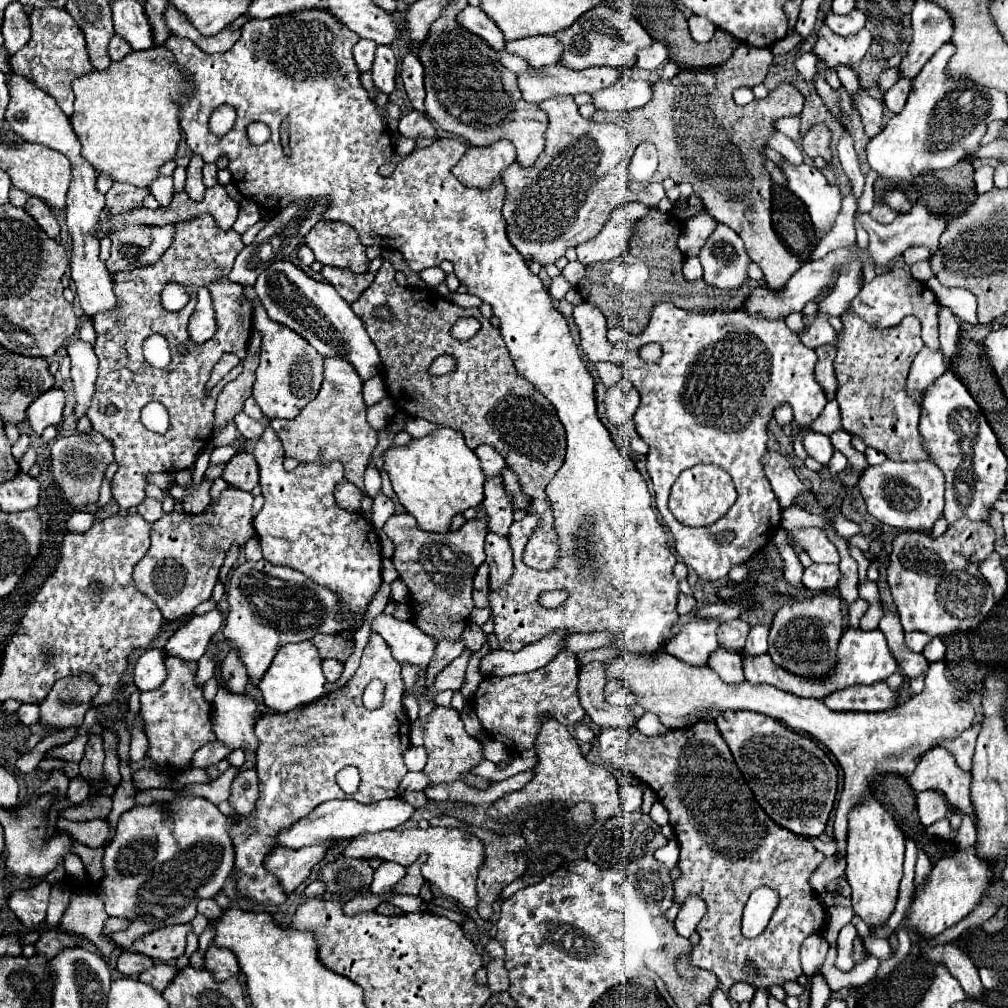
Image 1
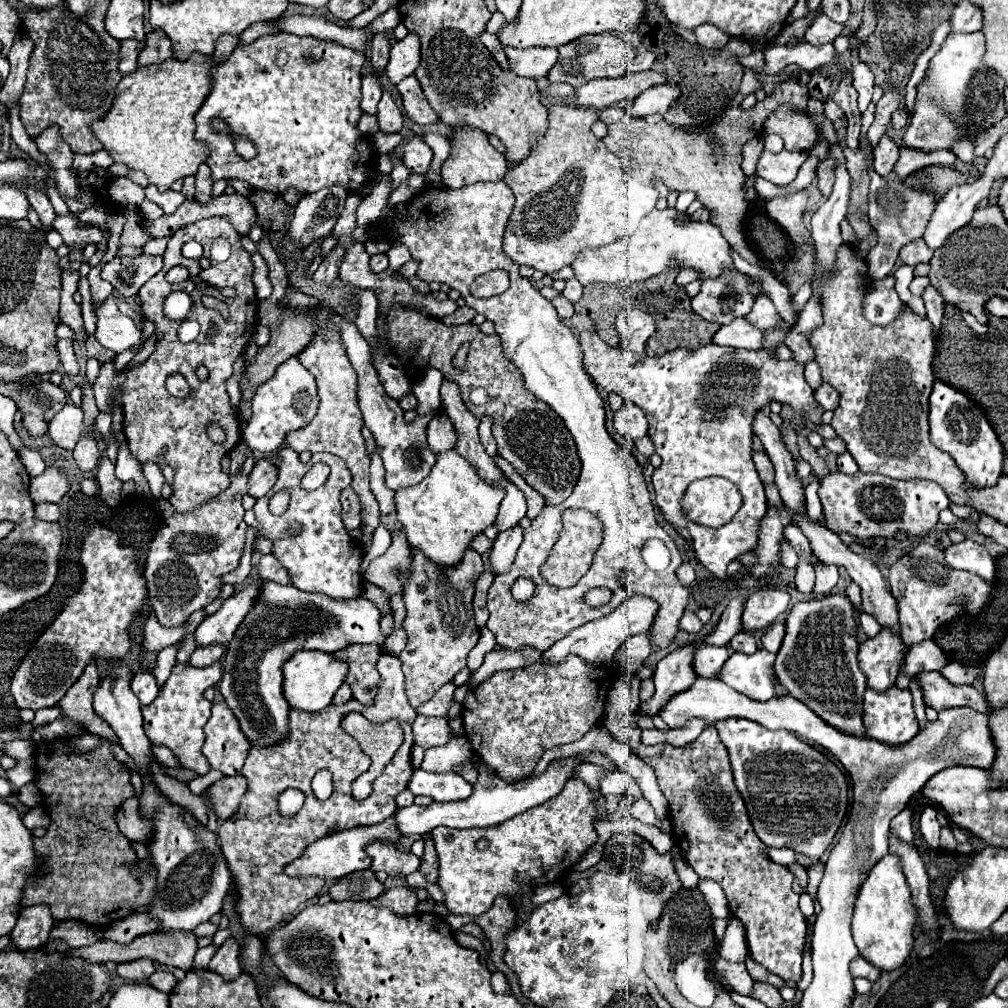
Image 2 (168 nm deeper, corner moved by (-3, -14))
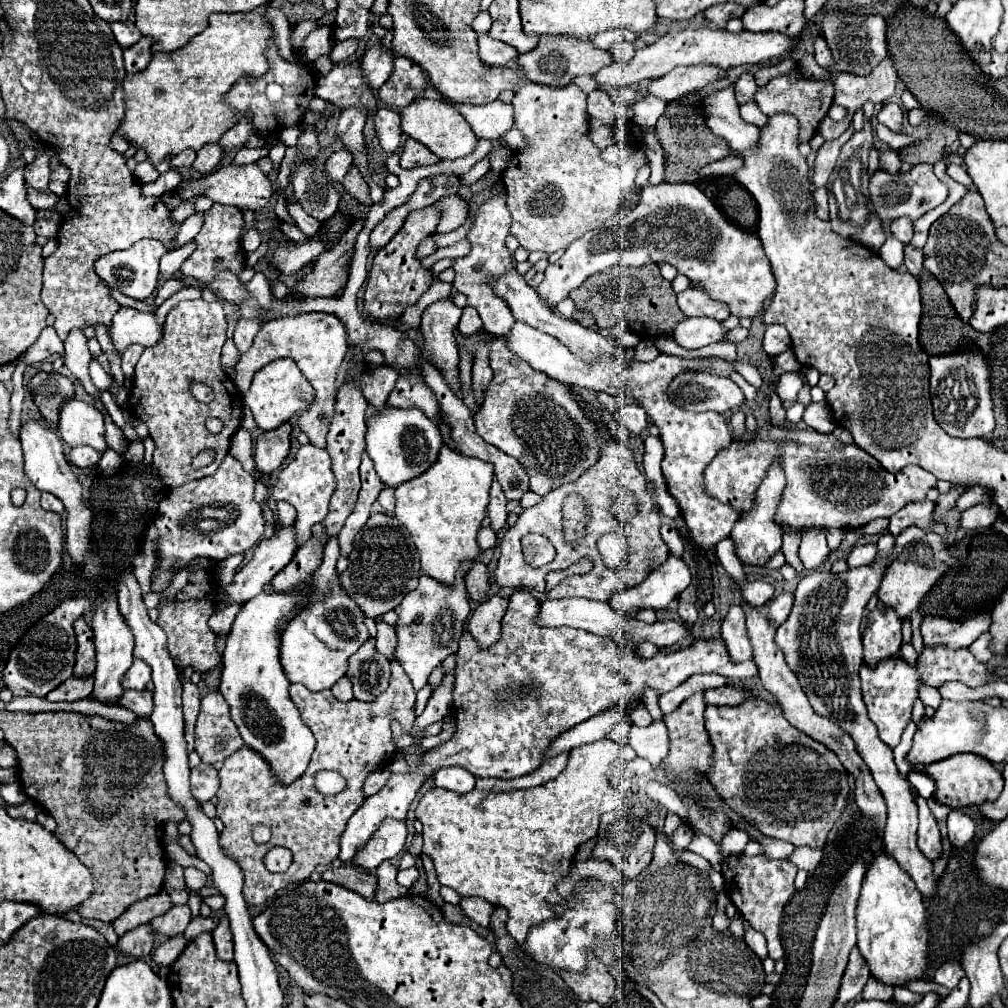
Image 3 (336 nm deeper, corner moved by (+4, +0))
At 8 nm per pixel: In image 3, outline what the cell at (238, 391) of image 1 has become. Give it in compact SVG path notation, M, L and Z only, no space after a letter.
M362 217L354 221L354 225L346 231L346 235L342 235L342 239L328 249L318 263L314 265L314 269L302 277L302 281L298 281L296 285L296 293L302 297L334 297L338 295L346 283L350 273L346 271L348 261L354 253L354 245L356 245L356 237L362 231Z

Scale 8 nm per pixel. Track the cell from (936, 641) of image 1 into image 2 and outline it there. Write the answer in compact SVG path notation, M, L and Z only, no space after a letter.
M949 663L943 671L939 671L949 683L953 685L971 685L973 679L977 675L981 675L981 667L961 667L961 665L955 665L955 663Z

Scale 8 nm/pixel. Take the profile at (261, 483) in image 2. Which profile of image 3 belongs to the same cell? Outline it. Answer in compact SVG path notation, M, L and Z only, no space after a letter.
M284 423L278 429L266 431L256 439L254 461L260 473L270 475L284 463L284 459L290 453L290 433L292 433L292 425Z

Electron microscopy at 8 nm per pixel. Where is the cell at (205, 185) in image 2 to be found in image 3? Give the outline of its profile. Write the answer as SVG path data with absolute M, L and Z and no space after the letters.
M208 143L208 145L204 145L204 147L196 153L196 161L192 163L196 171L208 175L208 173L212 173L212 171L218 167L218 163L220 163L222 157L224 157L224 149L218 147L218 145L220 145L220 143Z

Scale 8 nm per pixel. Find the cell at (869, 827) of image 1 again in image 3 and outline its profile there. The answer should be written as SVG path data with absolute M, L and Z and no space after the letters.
M880 853L872 867L868 869L860 899L858 899L858 949L866 959L874 979L890 987L906 987L910 981L926 979L926 969L930 967L930 947L928 947L928 919L924 901L906 871L898 863Z

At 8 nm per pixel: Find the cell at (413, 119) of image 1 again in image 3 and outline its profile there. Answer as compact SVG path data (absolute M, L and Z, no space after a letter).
M408 139L404 143L402 155L400 155L400 167L402 169L414 169L414 167L434 165L434 163L440 163L440 159L434 153L430 153L430 149L422 147L422 143L418 143L414 139Z

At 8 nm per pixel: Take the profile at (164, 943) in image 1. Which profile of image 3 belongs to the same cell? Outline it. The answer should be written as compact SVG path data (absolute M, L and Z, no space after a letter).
M176 905L168 913L164 913L162 917L156 917L152 921L152 929L164 937L176 937L176 935L184 933L190 919L192 919L190 907L188 905Z

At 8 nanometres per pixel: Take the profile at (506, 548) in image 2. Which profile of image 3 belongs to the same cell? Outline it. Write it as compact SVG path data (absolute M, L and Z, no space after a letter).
M494 479L492 481L492 487L490 487L490 505L488 505L488 517L492 519L492 529L496 533L500 533L500 529L506 525L506 497L502 493L502 487L500 483Z

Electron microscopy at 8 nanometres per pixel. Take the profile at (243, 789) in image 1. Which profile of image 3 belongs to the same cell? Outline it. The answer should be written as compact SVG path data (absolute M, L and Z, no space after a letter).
M200 763L196 769L190 769L190 791L198 803L210 801L218 791L218 771L204 763Z

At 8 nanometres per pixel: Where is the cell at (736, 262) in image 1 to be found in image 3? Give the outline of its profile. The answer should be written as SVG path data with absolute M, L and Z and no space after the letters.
M686 289L684 293L678 295L678 305L680 311L686 317L712 317L716 321L728 319L726 305L718 305L718 301L710 301L702 289Z

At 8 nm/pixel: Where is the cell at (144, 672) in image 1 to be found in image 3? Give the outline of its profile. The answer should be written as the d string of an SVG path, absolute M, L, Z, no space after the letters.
M134 659L132 667L122 677L122 687L140 691L140 689L146 689L148 681L150 681L150 665L146 661Z

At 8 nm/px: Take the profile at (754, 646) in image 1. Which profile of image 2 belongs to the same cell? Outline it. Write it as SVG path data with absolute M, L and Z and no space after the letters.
M773 623L773 625L769 625L769 627L765 629L765 635L761 637L763 649L769 651L769 653L777 653L779 647L781 647L783 635L785 635L785 627L783 627L783 623Z

